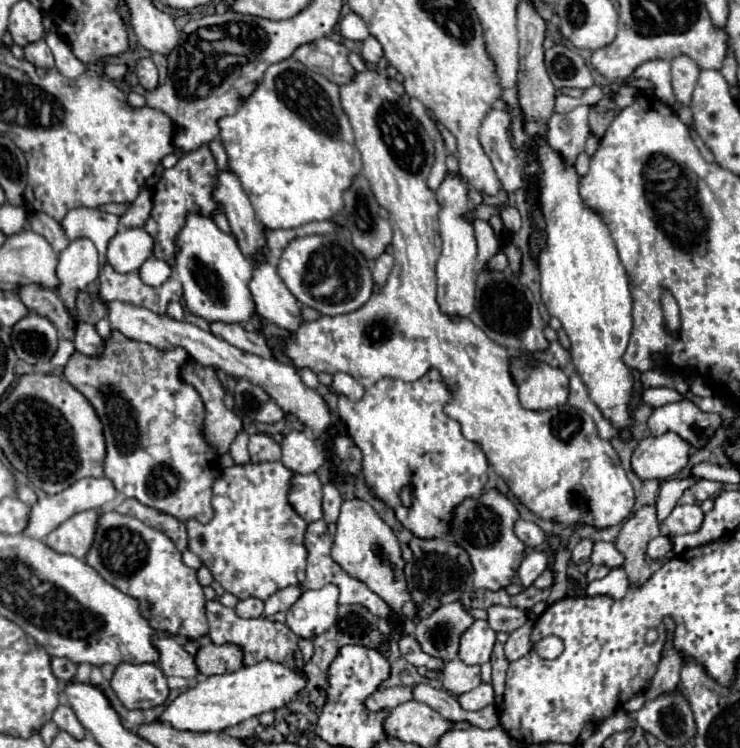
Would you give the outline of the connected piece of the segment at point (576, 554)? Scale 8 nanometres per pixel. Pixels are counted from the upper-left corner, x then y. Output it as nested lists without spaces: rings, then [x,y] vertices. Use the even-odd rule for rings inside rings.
[[[580,540],[578,544],[576,544],[576,548],[572,550],[572,564],[584,564],[584,562],[588,562],[588,558],[590,558],[590,554],[592,554],[592,546],[594,546],[594,542],[592,540]]]

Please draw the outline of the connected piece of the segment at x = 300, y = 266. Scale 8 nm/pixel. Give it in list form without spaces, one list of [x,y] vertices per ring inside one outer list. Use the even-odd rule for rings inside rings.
[[[342,234],[292,238],[280,256],[278,276],[300,304],[326,316],[354,312],[368,302],[374,286],[370,262],[352,246],[348,236]]]

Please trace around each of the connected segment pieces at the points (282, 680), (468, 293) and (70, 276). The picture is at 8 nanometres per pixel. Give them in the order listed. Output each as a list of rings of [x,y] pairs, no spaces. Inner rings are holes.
[[[258,662],[254,666],[242,666],[236,672],[208,676],[200,680],[194,688],[182,692],[172,700],[166,710],[160,714],[160,722],[168,722],[176,730],[186,732],[224,732],[230,726],[240,724],[252,716],[260,716],[268,710],[278,710],[298,696],[306,686],[302,672],[294,672],[278,662]]]
[[[446,176],[442,186],[436,192],[436,202],[440,206],[438,212],[438,238],[440,238],[440,256],[436,260],[436,302],[440,304],[440,312],[448,316],[468,318],[474,308],[474,288],[476,288],[477,242],[474,238],[474,228],[470,220],[466,220],[468,212],[468,184],[460,176]]]
[[[72,240],[68,248],[60,252],[56,274],[60,278],[58,294],[68,310],[74,310],[78,292],[86,290],[90,282],[98,278],[98,252],[92,240]]]

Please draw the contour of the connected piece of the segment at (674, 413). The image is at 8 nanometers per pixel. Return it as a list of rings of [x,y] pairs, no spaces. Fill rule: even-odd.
[[[688,398],[654,408],[654,412],[648,418],[648,428],[652,436],[674,432],[682,440],[686,440],[694,450],[702,450],[710,442],[718,426],[720,426],[718,414],[702,412]]]

